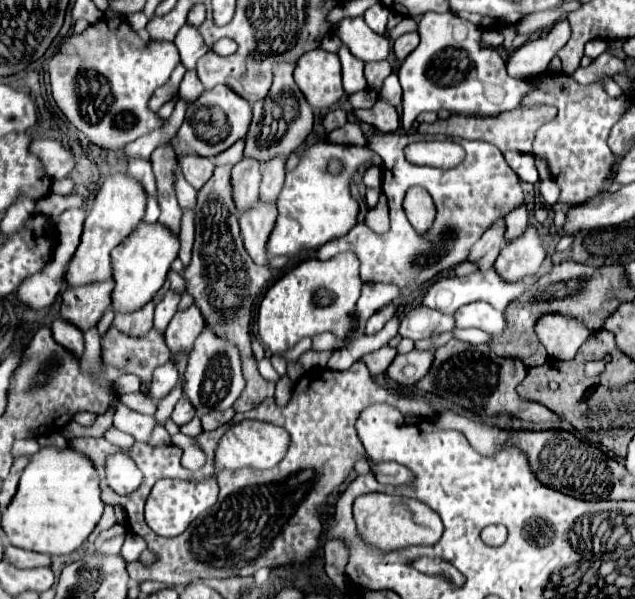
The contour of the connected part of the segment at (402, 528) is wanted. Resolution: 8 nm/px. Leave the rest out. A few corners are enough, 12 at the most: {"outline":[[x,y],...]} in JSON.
{"outline":[[356,498],[358,536],[382,552],[432,546],[444,530],[426,504]]}

